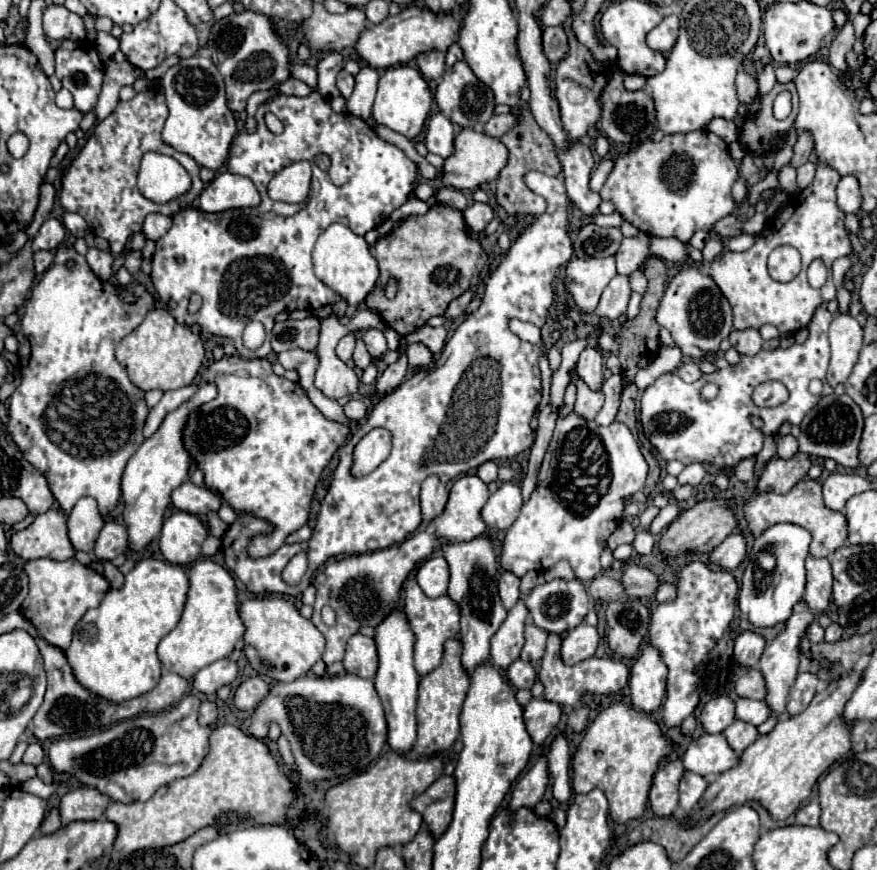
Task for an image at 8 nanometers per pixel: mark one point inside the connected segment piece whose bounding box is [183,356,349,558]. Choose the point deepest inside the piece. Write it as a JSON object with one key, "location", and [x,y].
{"location":[261,444]}

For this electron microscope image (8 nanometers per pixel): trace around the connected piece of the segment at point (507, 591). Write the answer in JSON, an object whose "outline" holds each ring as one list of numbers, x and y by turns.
{"outline":[[501,572,499,576,499,598,505,610,511,610,519,600,519,578,513,572]]}

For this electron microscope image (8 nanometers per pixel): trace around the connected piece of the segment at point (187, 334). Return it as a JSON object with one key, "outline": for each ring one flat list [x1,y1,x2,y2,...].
{"outline":[[153,308,147,318,119,342,115,356,127,370,131,382,147,392,155,388,175,390,189,386,201,370,205,350,201,338,189,326,179,324,165,308]]}

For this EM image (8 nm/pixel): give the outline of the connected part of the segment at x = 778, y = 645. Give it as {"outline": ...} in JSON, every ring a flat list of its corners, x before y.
{"outline":[[799,602,797,608,795,608,795,612,793,612,793,616,787,620,785,630,765,648,765,652,763,652,763,656,761,656,759,668,761,668,761,674,763,674,763,678,765,678,765,690,767,690,767,694,765,694,765,704,769,706,771,716,757,728,759,734,769,734,769,732,775,728,775,724,777,724,777,722,783,718,783,714,785,714,787,694,789,694,789,688,793,686,793,682,795,682,795,678,797,678,799,642,801,642,801,638,803,638,803,634,805,634,807,624,811,624,811,622,813,622,813,614,807,610,807,604,805,604,805,602]]}

